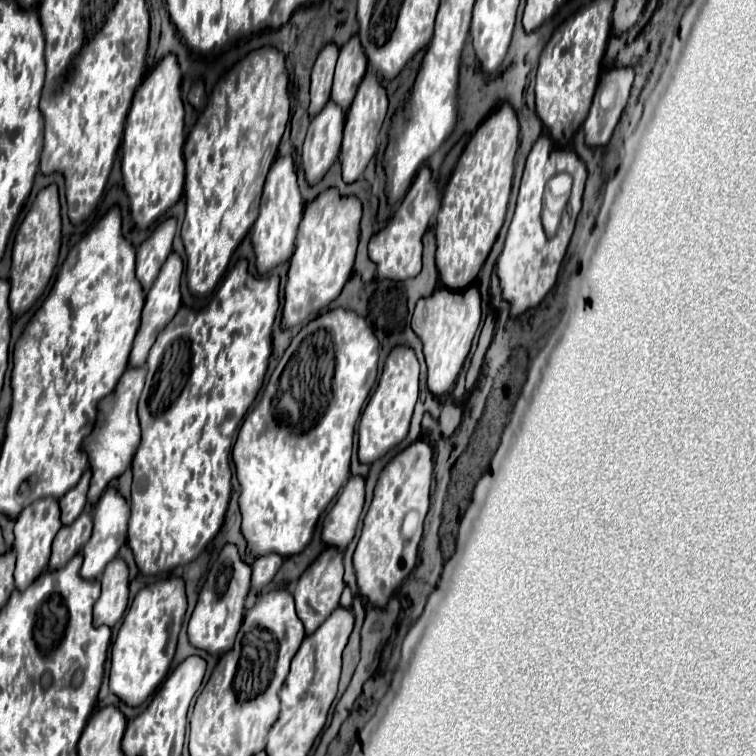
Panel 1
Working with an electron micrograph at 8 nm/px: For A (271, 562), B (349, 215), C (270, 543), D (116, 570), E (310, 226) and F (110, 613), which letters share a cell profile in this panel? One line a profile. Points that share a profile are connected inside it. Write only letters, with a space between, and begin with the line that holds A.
A
B E
C
D F

